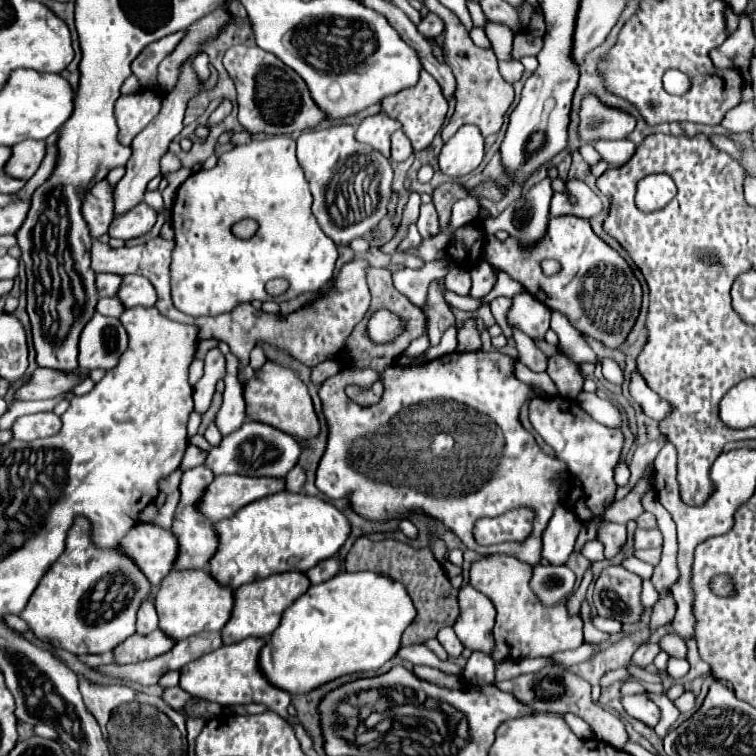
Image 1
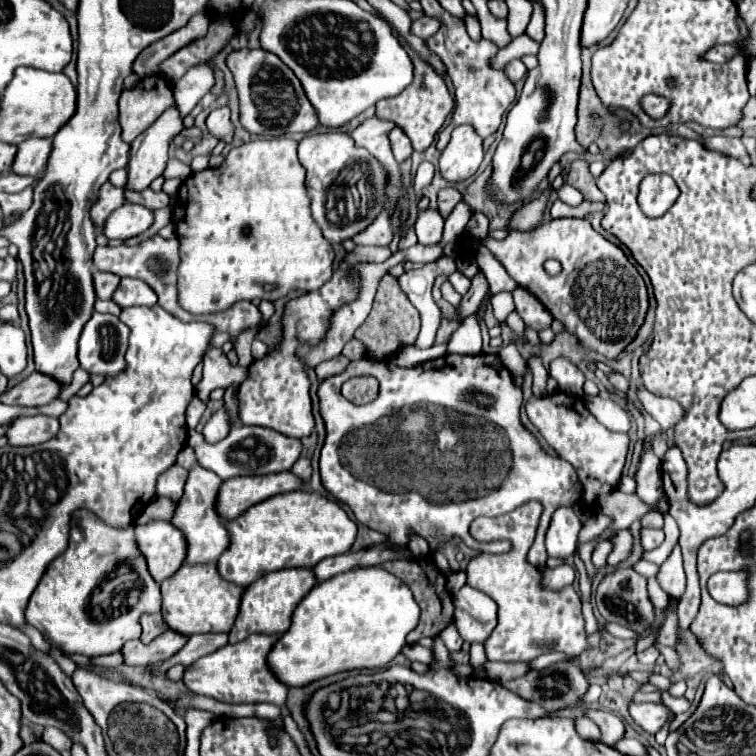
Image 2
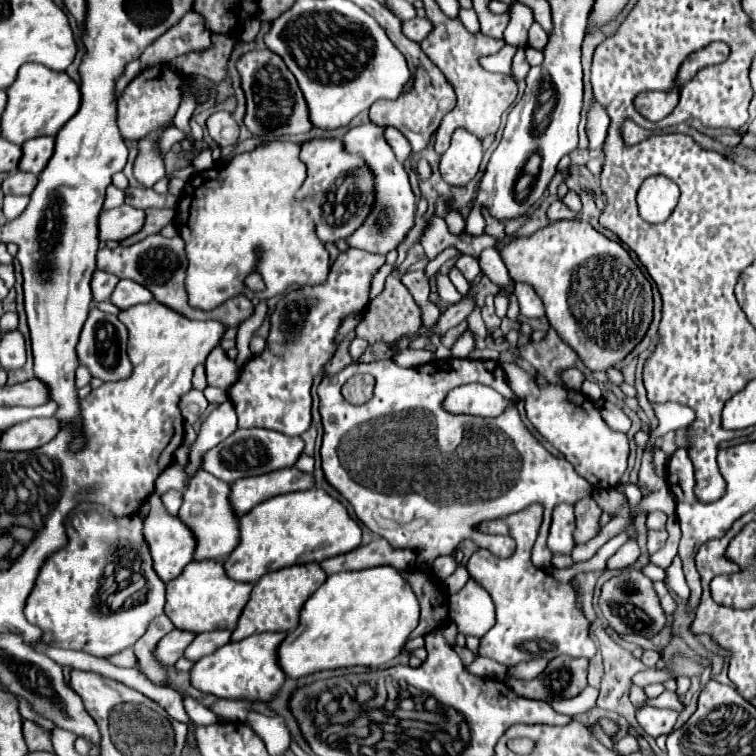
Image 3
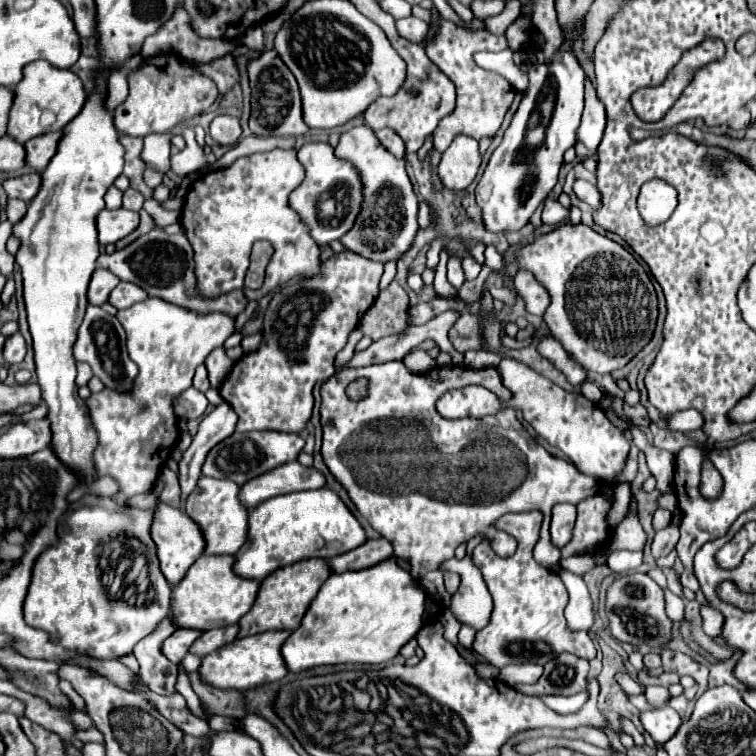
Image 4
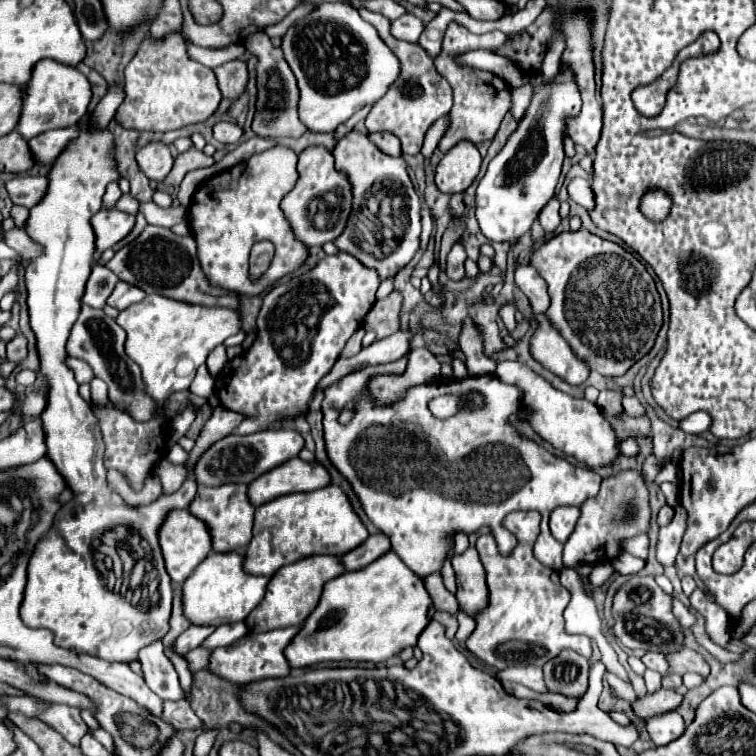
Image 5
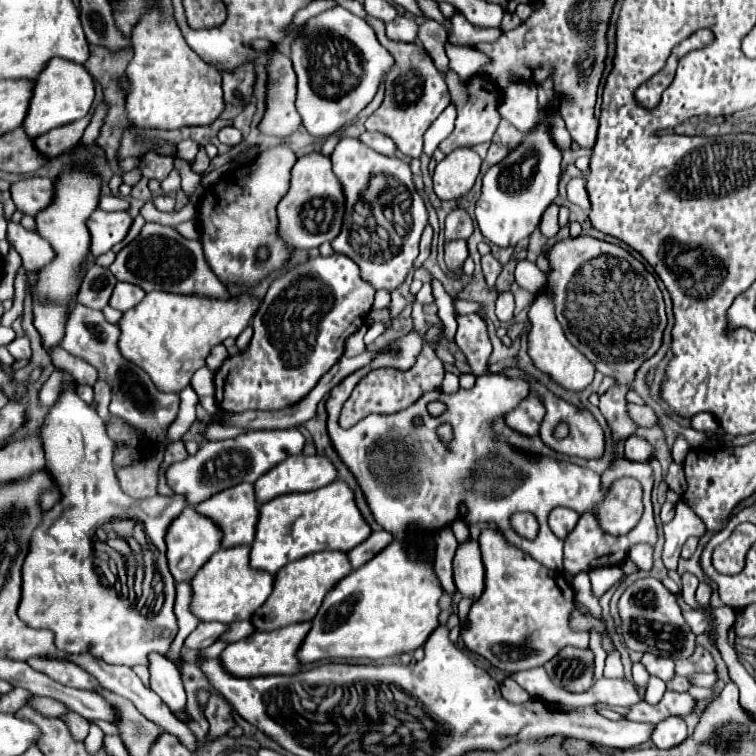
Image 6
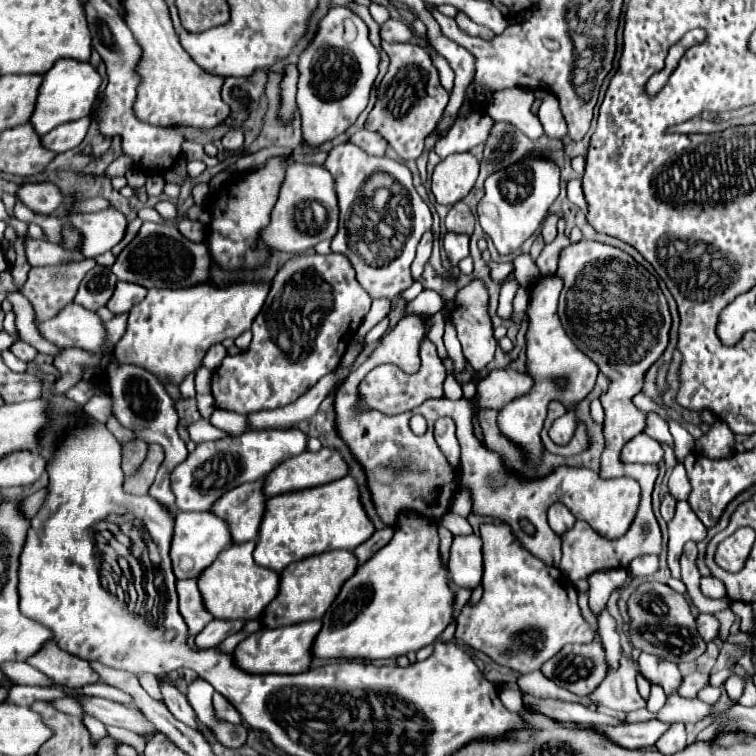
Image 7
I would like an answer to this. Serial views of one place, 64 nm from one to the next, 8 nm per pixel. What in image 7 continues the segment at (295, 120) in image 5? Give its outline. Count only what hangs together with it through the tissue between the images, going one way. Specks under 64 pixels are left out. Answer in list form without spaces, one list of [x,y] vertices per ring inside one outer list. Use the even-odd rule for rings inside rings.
[[[288,66],[286,76],[282,80],[282,116],[288,122],[296,110],[296,84],[298,84],[298,68]]]

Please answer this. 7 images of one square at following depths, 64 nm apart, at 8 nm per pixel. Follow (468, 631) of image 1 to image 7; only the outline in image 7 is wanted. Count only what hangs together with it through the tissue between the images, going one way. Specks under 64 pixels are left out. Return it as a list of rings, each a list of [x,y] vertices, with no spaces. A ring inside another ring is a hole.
[[[476,534],[454,536],[448,572],[456,586],[476,588],[482,582],[482,538]]]

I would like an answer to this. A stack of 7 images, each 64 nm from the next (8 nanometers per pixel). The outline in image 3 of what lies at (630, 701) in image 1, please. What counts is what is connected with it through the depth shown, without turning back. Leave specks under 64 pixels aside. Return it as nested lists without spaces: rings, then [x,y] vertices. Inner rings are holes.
[[[638,708],[636,712],[638,724],[642,726],[644,732],[648,732],[652,738],[658,736],[668,736],[678,720],[678,712],[664,712],[660,708]]]

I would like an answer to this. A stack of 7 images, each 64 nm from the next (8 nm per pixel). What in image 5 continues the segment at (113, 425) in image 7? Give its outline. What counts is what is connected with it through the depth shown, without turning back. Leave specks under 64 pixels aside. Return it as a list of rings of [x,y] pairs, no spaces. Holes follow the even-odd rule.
[[[94,377],[90,382],[90,388],[92,403],[104,406],[109,400],[107,384],[99,378]]]

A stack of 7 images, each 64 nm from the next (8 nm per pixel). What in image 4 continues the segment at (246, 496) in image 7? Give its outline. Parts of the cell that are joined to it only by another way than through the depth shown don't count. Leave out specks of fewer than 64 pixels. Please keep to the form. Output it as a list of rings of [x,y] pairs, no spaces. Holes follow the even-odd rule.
[[[202,476],[198,480],[196,492],[186,502],[186,514],[190,514],[202,528],[204,538],[208,540],[206,554],[236,554],[248,538],[248,510],[238,498],[240,486],[232,480],[208,480]]]

